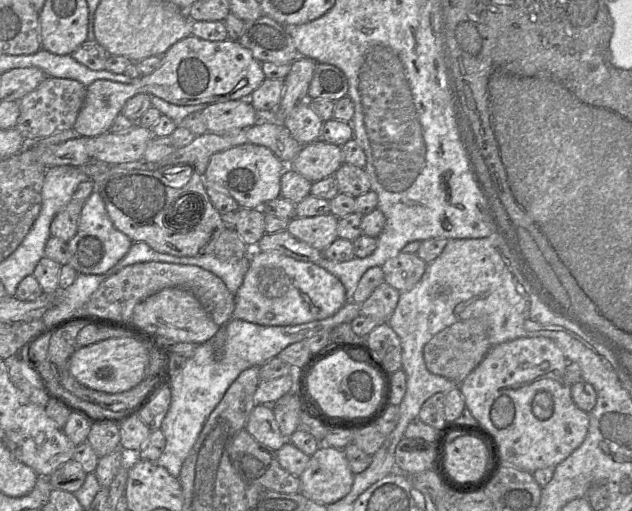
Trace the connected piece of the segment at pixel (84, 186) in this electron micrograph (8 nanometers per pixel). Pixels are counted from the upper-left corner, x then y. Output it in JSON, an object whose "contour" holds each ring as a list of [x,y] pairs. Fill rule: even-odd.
{"contour":[[[92,180],[83,181],[78,186],[70,202],[54,217],[51,222],[50,233],[53,237],[68,242],[75,236],[78,229],[81,210],[92,192]]]}

